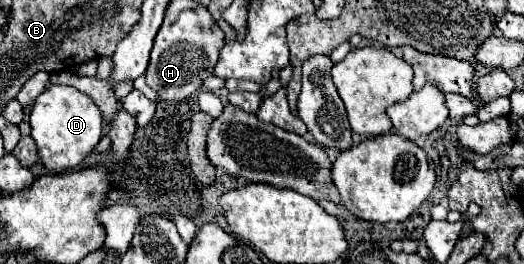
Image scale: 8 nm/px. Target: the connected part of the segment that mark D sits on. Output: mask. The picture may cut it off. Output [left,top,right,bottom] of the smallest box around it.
[29,85,103,173]

